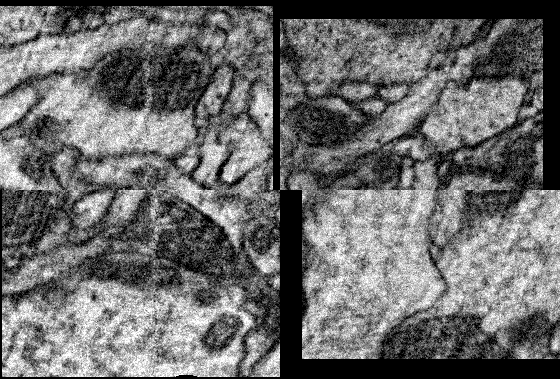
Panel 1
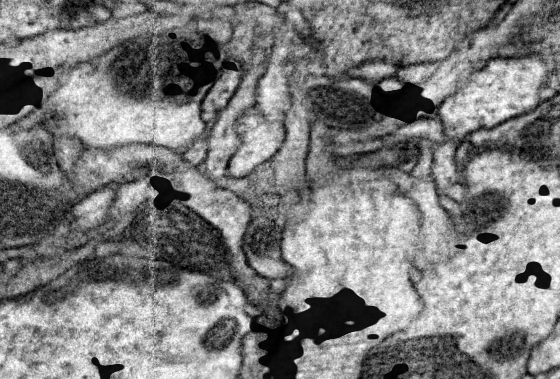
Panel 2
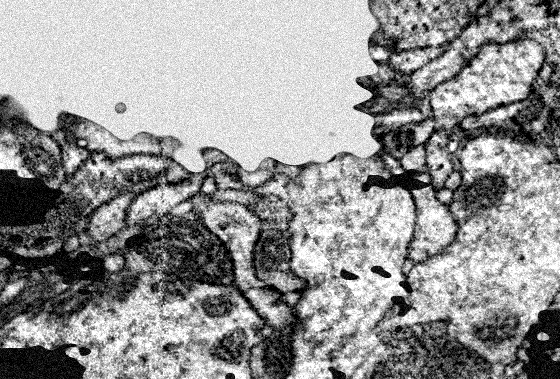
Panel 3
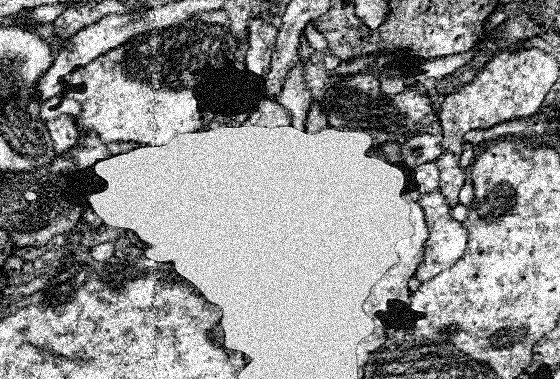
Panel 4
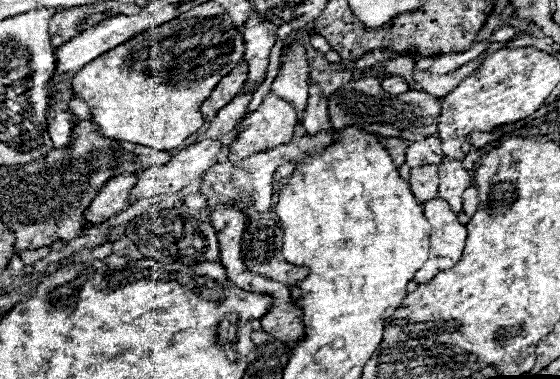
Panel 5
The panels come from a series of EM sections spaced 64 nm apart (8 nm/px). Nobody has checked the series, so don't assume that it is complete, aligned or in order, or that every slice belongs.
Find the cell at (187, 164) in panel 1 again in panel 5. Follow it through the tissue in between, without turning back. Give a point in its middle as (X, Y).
(225, 121)

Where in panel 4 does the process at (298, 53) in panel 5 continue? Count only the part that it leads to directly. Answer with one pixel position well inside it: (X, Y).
(295, 96)

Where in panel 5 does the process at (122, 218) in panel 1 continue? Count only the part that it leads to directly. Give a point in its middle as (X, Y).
(189, 166)

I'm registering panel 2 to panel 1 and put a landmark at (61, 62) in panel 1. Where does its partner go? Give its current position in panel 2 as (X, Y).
(68, 56)

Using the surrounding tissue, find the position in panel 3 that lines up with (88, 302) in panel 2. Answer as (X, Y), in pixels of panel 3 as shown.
(97, 315)

